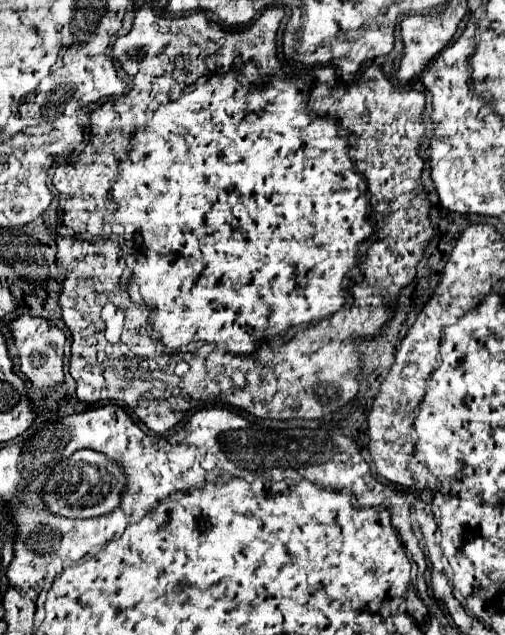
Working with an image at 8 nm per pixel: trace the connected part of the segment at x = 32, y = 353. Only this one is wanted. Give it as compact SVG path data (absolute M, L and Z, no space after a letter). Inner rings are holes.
M19 315L9 325L15 347L19 353L19 369L29 379L33 387L55 387L65 381L63 375L63 351L65 351L65 333L43 317Z

